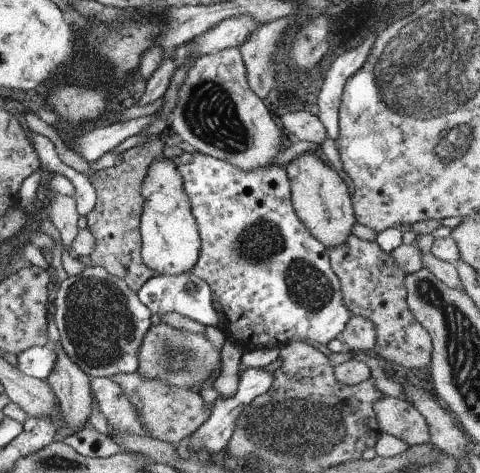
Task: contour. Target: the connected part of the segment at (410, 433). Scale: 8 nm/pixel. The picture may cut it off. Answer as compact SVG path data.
M383 396L374 404L377 426L382 434L392 435L408 447L430 441L430 432L424 416L412 403Z

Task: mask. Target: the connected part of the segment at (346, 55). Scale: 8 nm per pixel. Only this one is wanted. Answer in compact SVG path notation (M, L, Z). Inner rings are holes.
M370 30L361 44L336 56L324 74L324 84L318 94L320 112L317 118L325 127L327 136L334 140L339 137L339 109L344 86L350 76L362 69L376 39L375 30Z

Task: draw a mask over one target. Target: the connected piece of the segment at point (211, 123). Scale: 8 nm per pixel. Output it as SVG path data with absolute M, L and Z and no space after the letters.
M238 47L198 56L178 92L178 103L168 118L170 132L205 156L228 162L242 171L270 167L288 138L279 121L250 89Z

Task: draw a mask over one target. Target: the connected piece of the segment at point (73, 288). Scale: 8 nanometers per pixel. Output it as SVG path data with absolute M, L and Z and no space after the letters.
M86 266L78 275L58 284L54 314L60 332L60 347L88 376L110 379L116 374L136 373L143 339L153 323L153 314L138 296L107 270Z

